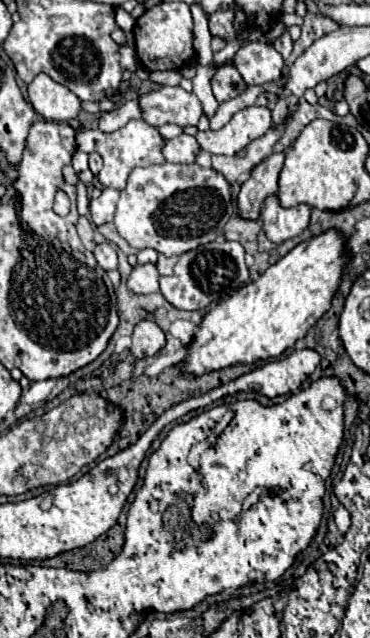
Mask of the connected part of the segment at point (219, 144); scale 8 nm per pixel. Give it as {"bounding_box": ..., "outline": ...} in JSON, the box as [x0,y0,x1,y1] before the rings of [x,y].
{"bounding_box":[197,107,271,155],"outline":[[[247,107],[219,131],[199,131],[197,141],[203,151],[219,155],[235,155],[253,139],[265,135],[271,127],[271,111],[267,107]]]}

